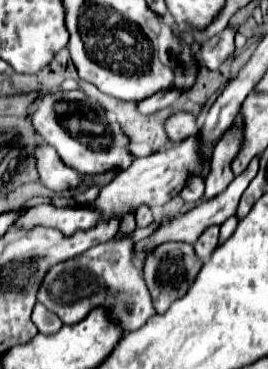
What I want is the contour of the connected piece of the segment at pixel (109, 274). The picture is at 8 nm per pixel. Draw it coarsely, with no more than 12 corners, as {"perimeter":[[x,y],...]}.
{"perimeter":[[134,212],[112,240],[54,264],[38,302],[64,324],[124,296],[126,332],[156,314],[132,262]]}

